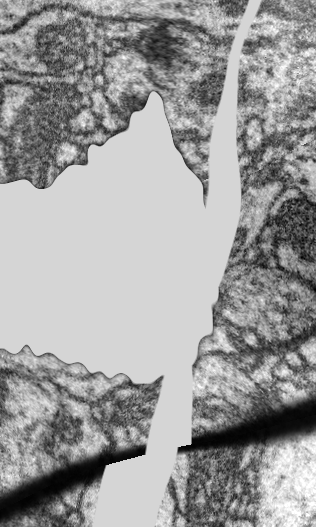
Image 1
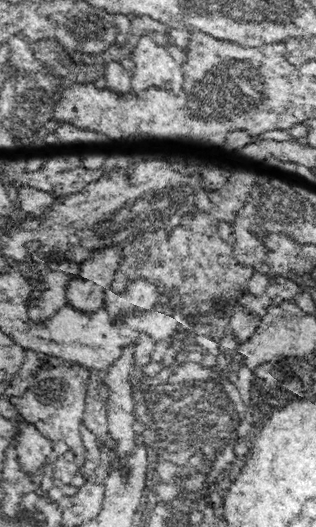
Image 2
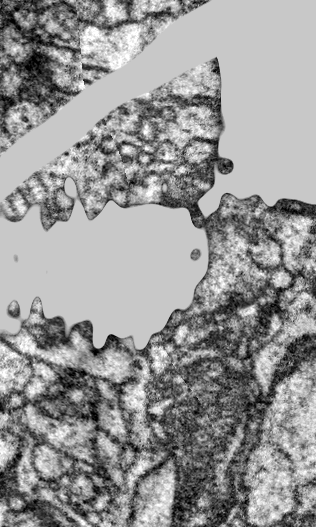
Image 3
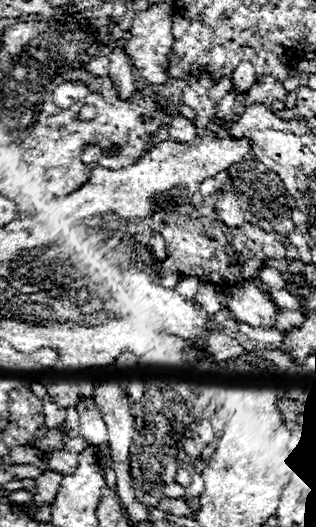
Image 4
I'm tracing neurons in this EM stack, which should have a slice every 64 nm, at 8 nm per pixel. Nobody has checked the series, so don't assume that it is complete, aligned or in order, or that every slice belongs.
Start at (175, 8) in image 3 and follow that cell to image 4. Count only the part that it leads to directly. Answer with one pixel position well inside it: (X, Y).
(151, 41)

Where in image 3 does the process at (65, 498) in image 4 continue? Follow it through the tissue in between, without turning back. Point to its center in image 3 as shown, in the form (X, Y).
(155, 501)

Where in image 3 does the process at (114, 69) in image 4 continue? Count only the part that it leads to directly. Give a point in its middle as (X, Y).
(115, 12)

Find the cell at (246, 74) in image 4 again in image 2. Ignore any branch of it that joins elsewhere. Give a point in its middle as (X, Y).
(235, 140)

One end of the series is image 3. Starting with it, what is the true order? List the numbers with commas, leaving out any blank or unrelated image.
3, 2, 1, 4

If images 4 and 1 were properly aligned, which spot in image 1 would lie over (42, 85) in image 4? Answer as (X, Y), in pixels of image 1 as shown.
(46, 148)

